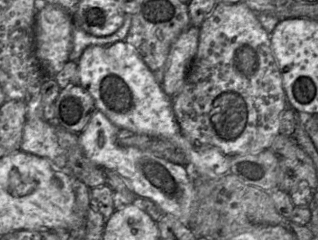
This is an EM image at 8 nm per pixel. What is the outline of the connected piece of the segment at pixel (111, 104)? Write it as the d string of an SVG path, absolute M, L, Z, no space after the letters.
M118 41L111 45L91 45L87 47L79 60L77 61L78 65L78 71L79 71L79 85L81 85L84 89L86 89L89 94L94 99L95 105L97 110L100 110L102 113L104 113L107 118L116 125L119 129L128 129L132 132L138 133L138 134L144 134L150 136L152 139L165 139L172 144L174 144L182 153L184 154L188 167L193 174L200 175L200 176L208 176L208 177L217 177L222 176L230 171L230 158L226 156L222 151L220 151L218 148L213 146L196 146L192 142L190 142L181 132L181 129L179 127L179 124L176 120L175 114L173 112L172 107L172 97L169 97L166 95L166 93L163 91L162 86L157 83L154 74L149 69L149 67L146 65L146 63L143 61L141 56L138 54L138 52L131 47L128 43L124 41Z

